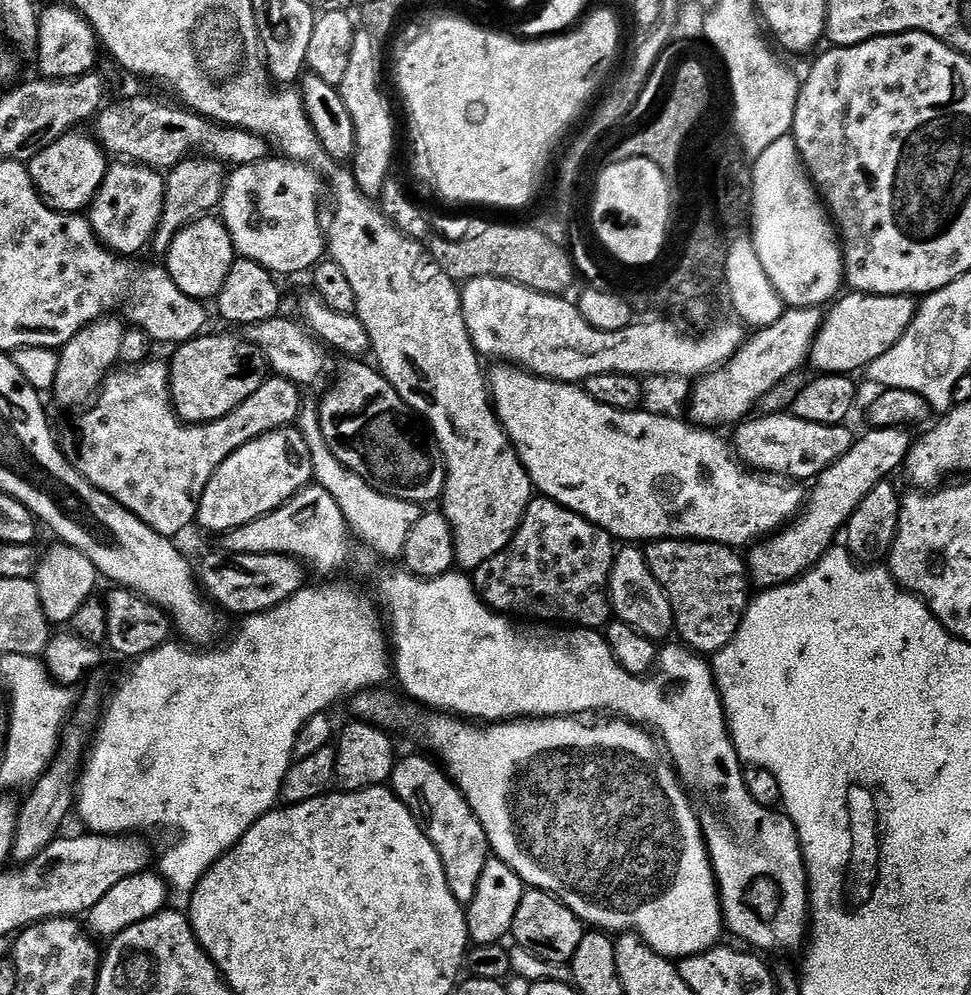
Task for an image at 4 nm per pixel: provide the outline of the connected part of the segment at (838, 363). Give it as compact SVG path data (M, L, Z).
M854 291L847 295L841 295L827 309L824 324L816 336L810 364L817 368L817 373L855 374L859 368L860 371L867 369L874 358L882 358L882 354L890 351L908 333L918 311L917 301L911 295L867 296L865 292Z

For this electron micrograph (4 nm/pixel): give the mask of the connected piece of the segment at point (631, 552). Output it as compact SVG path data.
M624 546L616 553L616 561L612 564L613 581L610 585L612 610L617 621L634 626L651 640L664 642L674 632L672 607L663 586L652 577L647 555L636 548L639 547Z

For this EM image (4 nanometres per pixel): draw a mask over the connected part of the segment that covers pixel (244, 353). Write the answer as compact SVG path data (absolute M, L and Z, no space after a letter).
M243 335L236 336L208 336L189 340L175 349L176 357L170 360L170 375L172 377L172 403L176 406L176 412L186 424L213 424L215 420L221 420L246 403L256 391L269 379L270 365L267 356L257 344L251 344Z

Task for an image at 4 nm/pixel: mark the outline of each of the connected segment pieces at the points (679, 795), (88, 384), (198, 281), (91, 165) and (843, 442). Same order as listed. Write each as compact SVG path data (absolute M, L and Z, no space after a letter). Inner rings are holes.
M428 714L420 724L420 732L424 735L425 742L432 747L431 755L439 761L448 779L460 789L480 819L495 859L510 865L529 889L549 892L593 929L608 934L640 936L659 956L669 957L676 962L695 958L700 953L717 947L721 943L720 935L725 935L726 932L720 890L716 872L712 868L712 858L708 855L701 817L697 809L696 812L692 809L692 804L688 801L689 793L675 767L667 759L660 760L661 745L657 737L638 724L630 724L619 718L609 720L612 720L609 724L592 725L583 724L583 719L580 718L521 718L481 726L476 722L465 722L451 714Z
M101 318L89 328L83 328L59 353L60 366L54 395L56 394L56 400L62 407L83 409L103 389L110 373L121 363L119 350L123 347L128 328L116 318Z
M199 219L189 227L183 228L174 236L166 252L168 275L186 295L201 302L211 301L220 295L232 265L238 259L236 247L232 244L232 236L228 232L228 227L224 225L223 219L212 219Z
M73 130L64 135L30 161L32 181L45 202L57 212L83 213L96 199L108 176L110 160L99 139L82 131Z
M768 414L763 418L765 420L752 418L741 423L735 429L734 439L736 455L749 469L761 474L783 476L796 482L811 481L814 474L826 471L829 465L842 459L854 443L854 435L848 426L828 427L803 421L793 414Z

